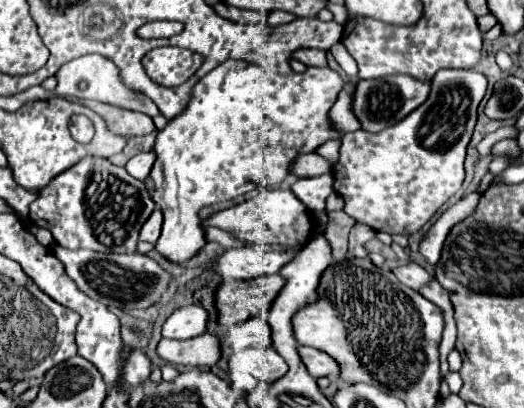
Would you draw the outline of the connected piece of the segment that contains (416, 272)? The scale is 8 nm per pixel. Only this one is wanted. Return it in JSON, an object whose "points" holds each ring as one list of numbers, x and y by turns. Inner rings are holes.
{"points":[[407,263,407,265,401,265,401,267,397,267,397,269,393,269,393,275,403,283,403,285,407,285,407,287,411,287,411,289,415,289,415,291,419,291,423,285,427,285,429,281,431,281,431,275,423,269,423,267,419,267,417,263]]}

